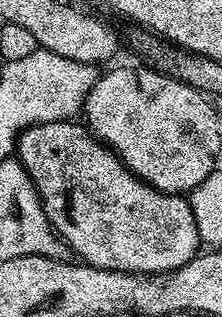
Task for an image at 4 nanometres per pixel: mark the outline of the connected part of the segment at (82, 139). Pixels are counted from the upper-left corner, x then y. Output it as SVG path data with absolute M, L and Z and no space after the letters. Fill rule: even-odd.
M81 122L27 127L19 134L16 158L30 175L54 231L89 267L163 275L199 254L196 217L192 217L189 198L158 191L135 177Z

